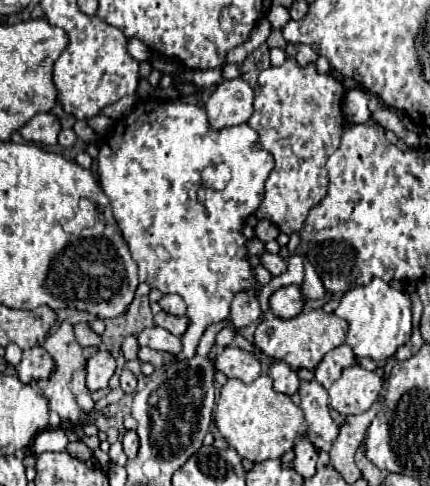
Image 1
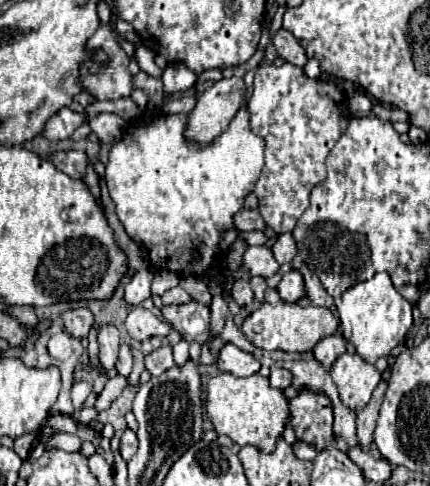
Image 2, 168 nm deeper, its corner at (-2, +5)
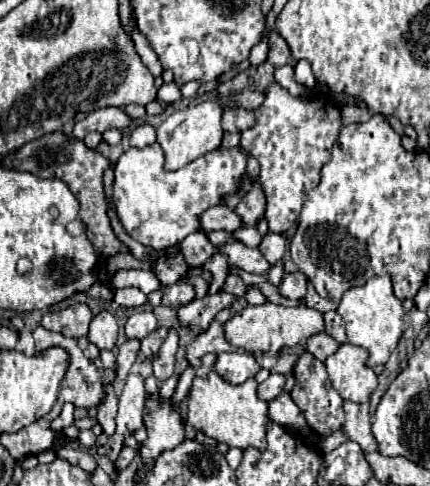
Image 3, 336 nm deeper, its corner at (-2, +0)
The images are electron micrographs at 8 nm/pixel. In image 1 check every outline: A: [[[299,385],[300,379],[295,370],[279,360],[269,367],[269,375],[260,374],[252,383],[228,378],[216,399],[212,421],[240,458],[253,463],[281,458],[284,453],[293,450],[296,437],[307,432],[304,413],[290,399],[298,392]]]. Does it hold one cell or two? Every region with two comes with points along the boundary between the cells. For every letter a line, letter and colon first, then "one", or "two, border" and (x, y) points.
A: two, border (269, 375), (272, 387), (278, 392), (284, 392), (289, 396)

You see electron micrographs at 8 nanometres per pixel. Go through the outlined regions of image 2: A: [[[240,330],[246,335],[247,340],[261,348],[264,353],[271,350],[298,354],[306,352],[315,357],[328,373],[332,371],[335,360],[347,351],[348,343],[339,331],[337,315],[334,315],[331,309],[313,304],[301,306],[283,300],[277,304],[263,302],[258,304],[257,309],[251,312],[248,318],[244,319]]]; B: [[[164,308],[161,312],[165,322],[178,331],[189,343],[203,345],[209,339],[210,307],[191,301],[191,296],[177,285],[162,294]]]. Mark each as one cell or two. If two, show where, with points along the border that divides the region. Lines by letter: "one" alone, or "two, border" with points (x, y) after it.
A: two, border (339, 332), (322, 337), (314, 345), (311, 354)
B: two, border (191, 301), (181, 304), (164, 305)

